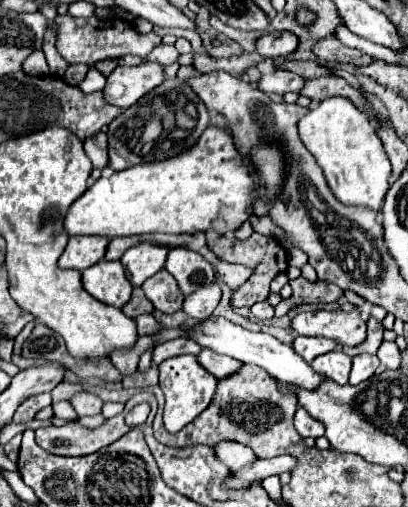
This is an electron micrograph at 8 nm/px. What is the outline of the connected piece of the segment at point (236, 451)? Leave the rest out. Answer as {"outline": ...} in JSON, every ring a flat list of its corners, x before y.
{"outline":[[220,441,212,449,214,455,226,463,226,467,232,467,230,471,238,471,240,467,246,467,248,463,254,463,258,459,250,447,236,441]]}

